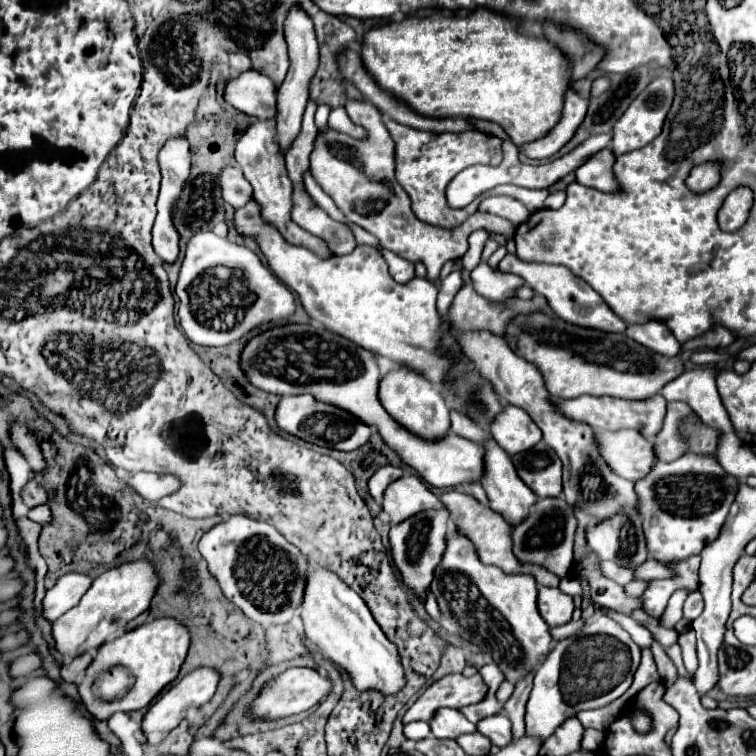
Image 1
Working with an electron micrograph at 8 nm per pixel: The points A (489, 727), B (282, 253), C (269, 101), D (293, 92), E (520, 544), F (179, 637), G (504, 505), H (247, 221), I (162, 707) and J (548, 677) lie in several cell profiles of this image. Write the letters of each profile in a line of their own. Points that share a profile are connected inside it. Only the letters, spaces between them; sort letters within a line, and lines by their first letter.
A
B H
C
D
E
F
G
I
J

